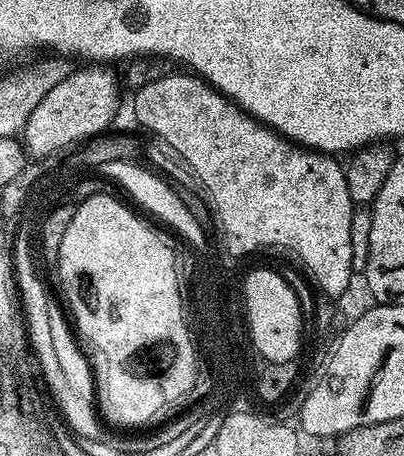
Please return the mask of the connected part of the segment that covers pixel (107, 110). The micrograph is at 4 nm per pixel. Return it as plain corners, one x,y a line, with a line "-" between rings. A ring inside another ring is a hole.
104,65
81,67
84,67
81,71
73,70
65,79
58,81
58,85
54,85
54,89
50,89
50,93
38,101
34,113
30,113
22,132
22,142
25,152
33,160
59,156
65,149
105,134
111,128
108,126
116,115
116,106
122,96
117,76
112,76
108,72
111,70

